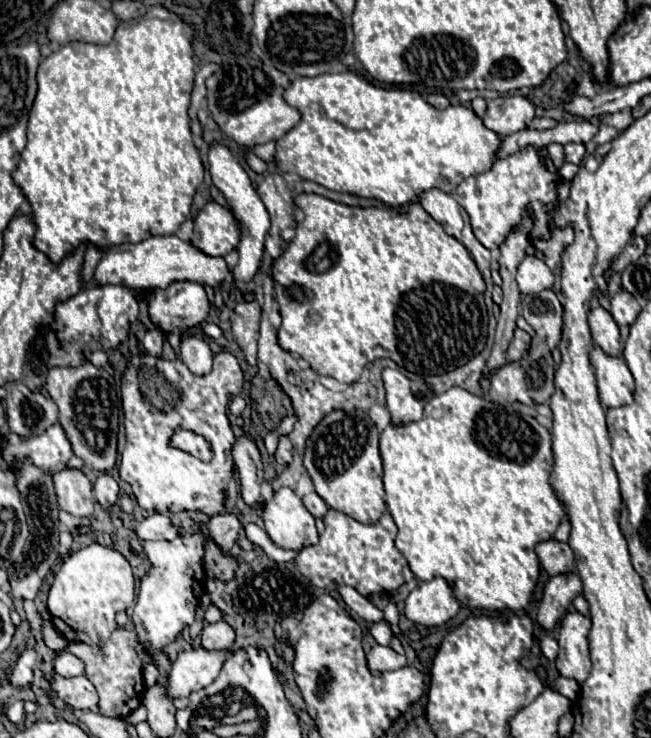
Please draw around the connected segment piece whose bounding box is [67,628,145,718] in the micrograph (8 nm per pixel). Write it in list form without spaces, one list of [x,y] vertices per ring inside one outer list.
[[[117,628],[103,648],[91,648],[79,642],[67,644],[67,652],[75,654],[85,664],[85,676],[91,680],[99,694],[99,714],[107,718],[125,718],[141,704],[145,696],[143,666],[135,656],[135,644],[135,632],[129,632],[125,628]]]

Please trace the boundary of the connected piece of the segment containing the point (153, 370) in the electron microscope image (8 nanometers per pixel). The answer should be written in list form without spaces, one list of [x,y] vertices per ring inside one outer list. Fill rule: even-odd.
[[[219,352],[215,356],[213,372],[207,376],[191,374],[179,358],[171,362],[163,358],[153,358],[149,354],[141,354],[129,362],[121,386],[127,446],[121,454],[119,474],[125,482],[131,484],[133,496],[141,508],[171,514],[193,510],[207,516],[225,512],[225,490],[233,476],[231,448],[235,444],[235,436],[227,420],[227,404],[229,396],[237,394],[241,386],[243,372],[239,368],[237,358],[229,352]],[[155,374],[163,376],[163,382],[167,384],[163,384],[163,388],[159,390],[159,396],[167,400],[165,408],[157,408],[143,394],[141,388],[149,380],[153,380],[151,384],[155,384]],[[177,426],[191,428],[193,432],[203,434],[211,442],[215,456],[209,464],[167,444],[171,432]]]

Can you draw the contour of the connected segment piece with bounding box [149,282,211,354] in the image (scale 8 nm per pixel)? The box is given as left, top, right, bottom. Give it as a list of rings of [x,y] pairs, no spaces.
[[[173,282],[165,290],[157,288],[149,294],[151,320],[169,332],[169,344],[179,354],[181,336],[173,332],[173,320],[205,320],[211,304],[205,288],[197,282]]]

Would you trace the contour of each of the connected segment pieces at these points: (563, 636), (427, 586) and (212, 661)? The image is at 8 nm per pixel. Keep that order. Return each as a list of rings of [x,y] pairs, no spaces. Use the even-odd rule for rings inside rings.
[[[569,612],[561,620],[559,628],[559,656],[555,660],[555,666],[561,676],[573,678],[579,684],[587,680],[591,672],[591,660],[589,660],[589,646],[587,646],[587,634],[591,628],[591,620],[587,616],[581,616],[579,612]]]
[[[433,578],[429,582],[419,582],[415,590],[405,600],[403,614],[423,626],[441,626],[459,612],[459,602],[455,600],[449,584],[443,578]]]
[[[205,648],[181,652],[171,664],[171,670],[165,680],[167,698],[175,700],[181,696],[189,696],[191,692],[197,692],[199,688],[211,684],[227,656],[231,656],[231,652],[207,652]]]

